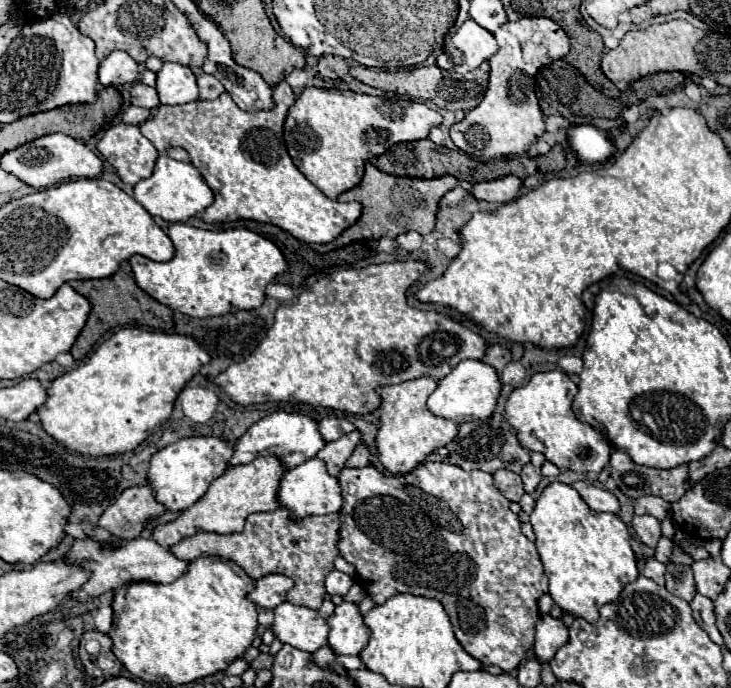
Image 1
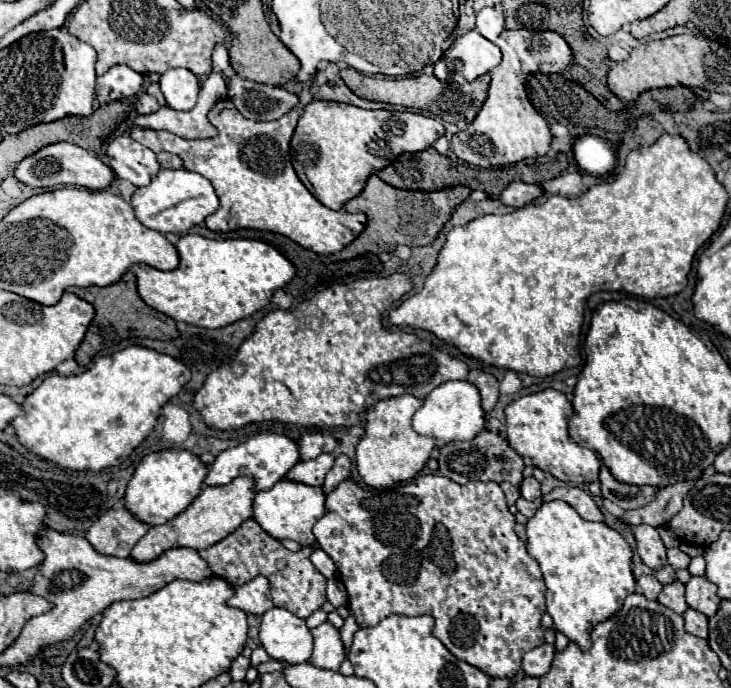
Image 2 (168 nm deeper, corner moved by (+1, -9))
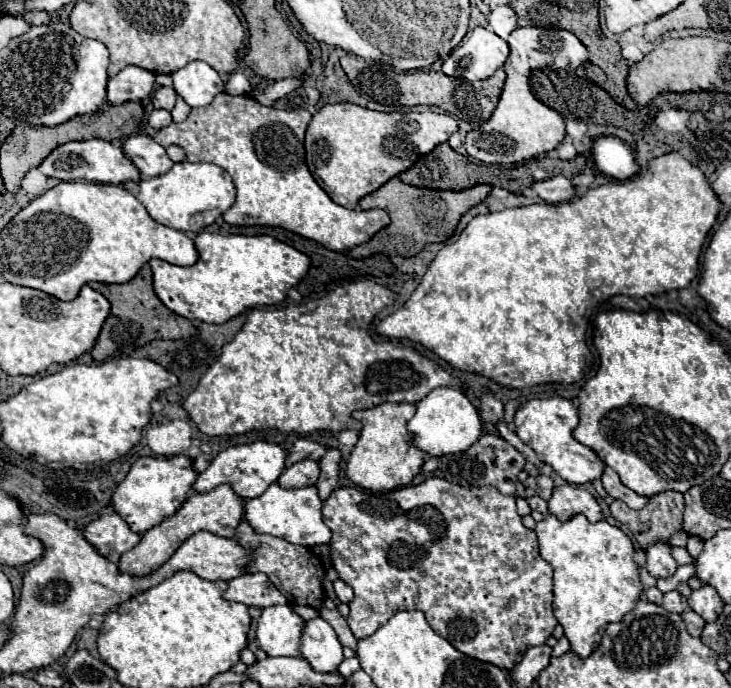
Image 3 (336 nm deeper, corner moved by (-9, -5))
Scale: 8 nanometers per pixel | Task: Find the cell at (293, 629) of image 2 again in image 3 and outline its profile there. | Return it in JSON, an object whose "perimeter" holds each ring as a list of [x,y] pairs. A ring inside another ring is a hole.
{"perimeter":[[[288,603],[266,607],[258,619],[258,645],[272,657],[300,657],[302,623],[306,621]]]}

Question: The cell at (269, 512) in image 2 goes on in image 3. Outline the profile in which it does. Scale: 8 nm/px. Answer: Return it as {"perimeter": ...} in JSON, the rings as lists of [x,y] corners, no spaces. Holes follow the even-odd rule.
{"perimeter":[[[272,483],[260,497],[246,501],[246,521],[258,531],[268,533],[280,539],[286,539],[296,545],[314,547],[314,545],[326,545],[330,543],[330,529],[322,521],[322,499],[318,495],[318,489],[312,487],[296,487],[296,489],[284,489],[280,483]]]}

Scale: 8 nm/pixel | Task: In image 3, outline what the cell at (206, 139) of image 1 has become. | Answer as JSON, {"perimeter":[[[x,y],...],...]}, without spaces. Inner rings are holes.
{"perimeter":[[[228,93],[216,95],[214,103],[206,107],[192,109],[186,121],[182,123],[170,123],[168,127],[162,127],[156,131],[154,141],[162,147],[178,145],[186,151],[186,157],[190,163],[214,163],[230,173],[234,185],[236,185],[236,201],[234,205],[222,215],[226,223],[234,226],[270,226],[282,227],[292,233],[298,233],[306,239],[312,239],[326,249],[332,251],[346,251],[356,245],[366,243],[374,233],[384,229],[390,223],[390,217],[382,209],[370,209],[370,211],[350,211],[342,205],[336,205],[326,191],[314,181],[306,167],[304,159],[304,131],[310,123],[312,115],[302,111],[280,111],[266,107],[258,103],[250,95],[232,97]]]}

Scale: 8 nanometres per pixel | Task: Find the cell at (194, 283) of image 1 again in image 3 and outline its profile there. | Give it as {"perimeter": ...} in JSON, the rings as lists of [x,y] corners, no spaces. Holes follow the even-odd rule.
{"perimeter":[[[200,231],[194,239],[194,245],[200,257],[192,267],[176,267],[162,259],[150,261],[154,275],[154,291],[158,299],[176,315],[182,315],[186,319],[198,319],[204,323],[214,323],[214,325],[222,325],[232,317],[238,317],[246,309],[282,303],[288,289],[294,287],[308,273],[310,267],[310,259],[304,253],[268,235],[246,237],[246,235],[218,235],[218,233]]]}

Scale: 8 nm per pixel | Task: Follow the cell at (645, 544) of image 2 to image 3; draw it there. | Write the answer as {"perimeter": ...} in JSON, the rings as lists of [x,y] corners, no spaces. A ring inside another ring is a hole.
{"perimeter":[[[656,541],[646,549],[646,569],[658,579],[676,573],[678,563],[674,561],[672,547],[666,541]]]}

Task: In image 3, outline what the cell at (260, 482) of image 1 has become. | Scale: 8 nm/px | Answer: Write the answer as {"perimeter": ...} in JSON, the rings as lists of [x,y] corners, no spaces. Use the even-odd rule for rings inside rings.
{"perimeter":[[[220,485],[206,493],[194,493],[186,499],[186,503],[178,509],[178,513],[174,517],[170,517],[170,519],[162,521],[160,525],[152,527],[150,531],[146,531],[146,535],[142,535],[140,543],[120,557],[120,571],[130,573],[130,575],[148,575],[148,573],[156,571],[160,565],[164,565],[174,555],[174,551],[188,537],[192,537],[198,531],[208,531],[218,537],[233,538],[242,517],[244,517],[244,499],[238,497],[238,493],[230,485]]]}

